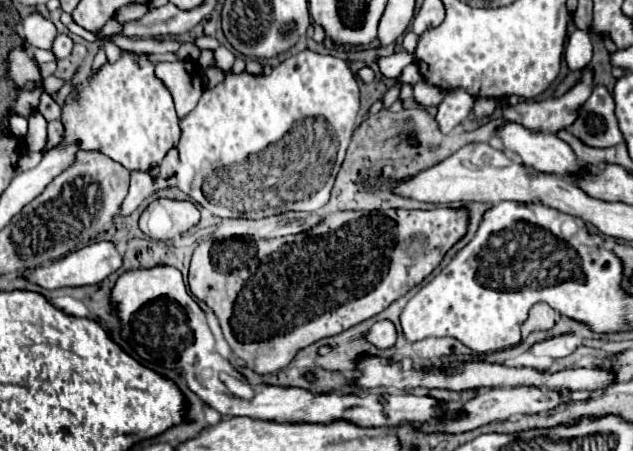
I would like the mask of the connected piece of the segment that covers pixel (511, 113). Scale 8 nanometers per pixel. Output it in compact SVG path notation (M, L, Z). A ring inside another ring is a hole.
M585 67L579 83L575 83L571 89L567 89L561 97L547 99L547 101L519 101L517 105L509 105L503 109L501 121L519 123L525 129L535 131L535 133L557 133L559 129L569 129L575 123L581 105L591 97L591 93L593 93L593 71L589 67Z

